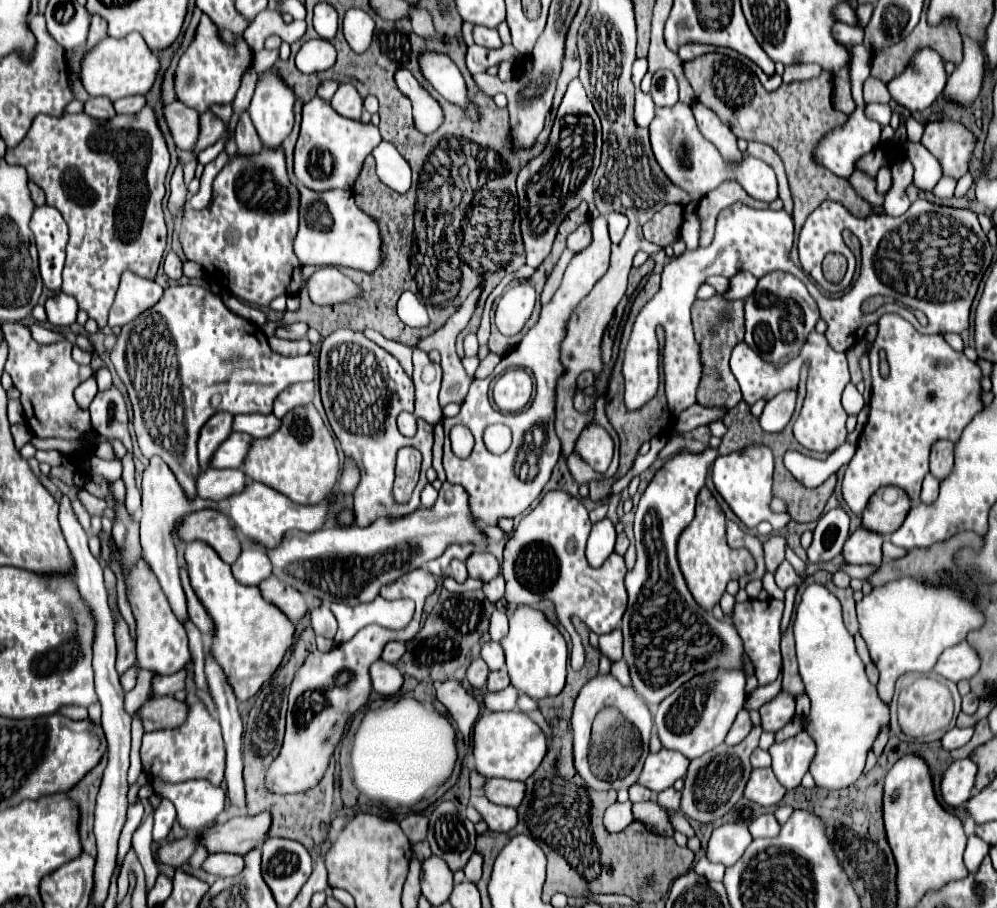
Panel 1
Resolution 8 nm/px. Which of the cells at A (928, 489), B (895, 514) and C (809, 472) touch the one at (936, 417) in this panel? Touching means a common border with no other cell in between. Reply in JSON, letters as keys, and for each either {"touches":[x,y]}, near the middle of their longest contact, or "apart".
{"A":{"touches":[921,486]},"B":{"touches":[882,487]},"C":{"touches":[852,457]}}

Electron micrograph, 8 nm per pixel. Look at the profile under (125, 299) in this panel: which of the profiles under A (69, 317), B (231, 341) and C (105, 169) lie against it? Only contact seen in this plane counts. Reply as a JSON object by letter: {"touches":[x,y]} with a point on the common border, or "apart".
{"A":"apart","B":{"touches":[145,310]},"C":{"touches":[120,279]}}

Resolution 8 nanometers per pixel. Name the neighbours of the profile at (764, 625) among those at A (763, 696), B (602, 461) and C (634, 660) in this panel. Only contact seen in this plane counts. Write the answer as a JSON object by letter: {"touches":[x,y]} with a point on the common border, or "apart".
{"A":{"touches":[772,681]},"B":"apart","C":{"touches":[739,633]}}

